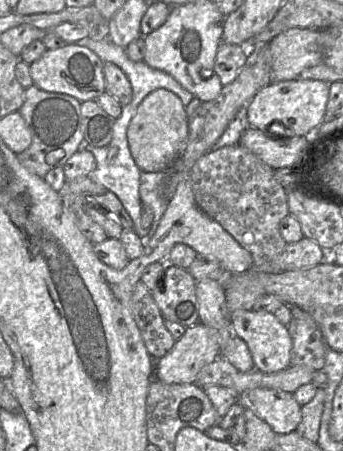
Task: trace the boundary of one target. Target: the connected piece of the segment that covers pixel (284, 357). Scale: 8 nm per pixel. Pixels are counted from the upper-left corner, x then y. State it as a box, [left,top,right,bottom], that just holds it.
[229,310,292,373]

